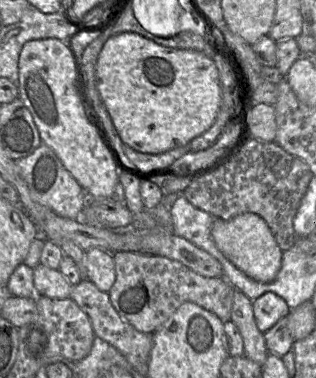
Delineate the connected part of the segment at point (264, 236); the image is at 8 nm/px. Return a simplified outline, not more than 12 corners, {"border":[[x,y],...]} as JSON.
{"border":[[254,213],[215,218],[216,247],[248,277],[272,282],[282,253]]}

